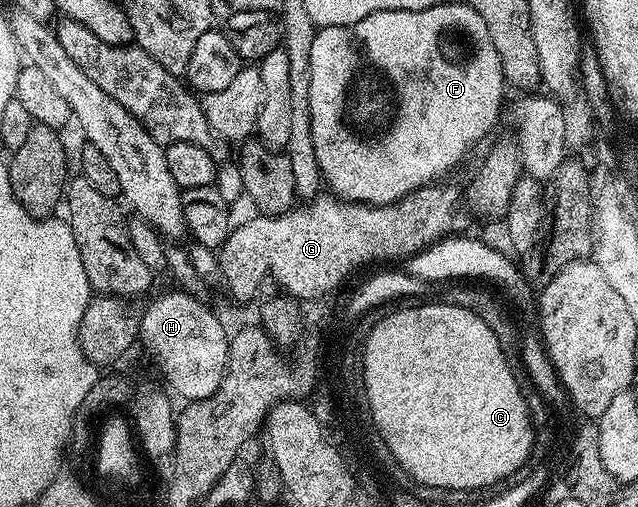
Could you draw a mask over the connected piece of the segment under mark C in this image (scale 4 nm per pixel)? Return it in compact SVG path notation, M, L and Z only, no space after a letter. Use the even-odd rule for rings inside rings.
M443 302L437 304L420 304L417 308L400 308L389 316L384 316L372 328L368 341L363 341L366 350L366 386L372 392L372 408L374 418L380 420L388 436L388 444L393 445L394 458L416 484L425 484L431 488L453 488L454 490L485 490L491 484L507 478L511 472L516 472L528 460L528 455L534 451L534 423L529 416L525 389L514 380L511 366L507 364L494 330L490 330L478 315L468 309Z

